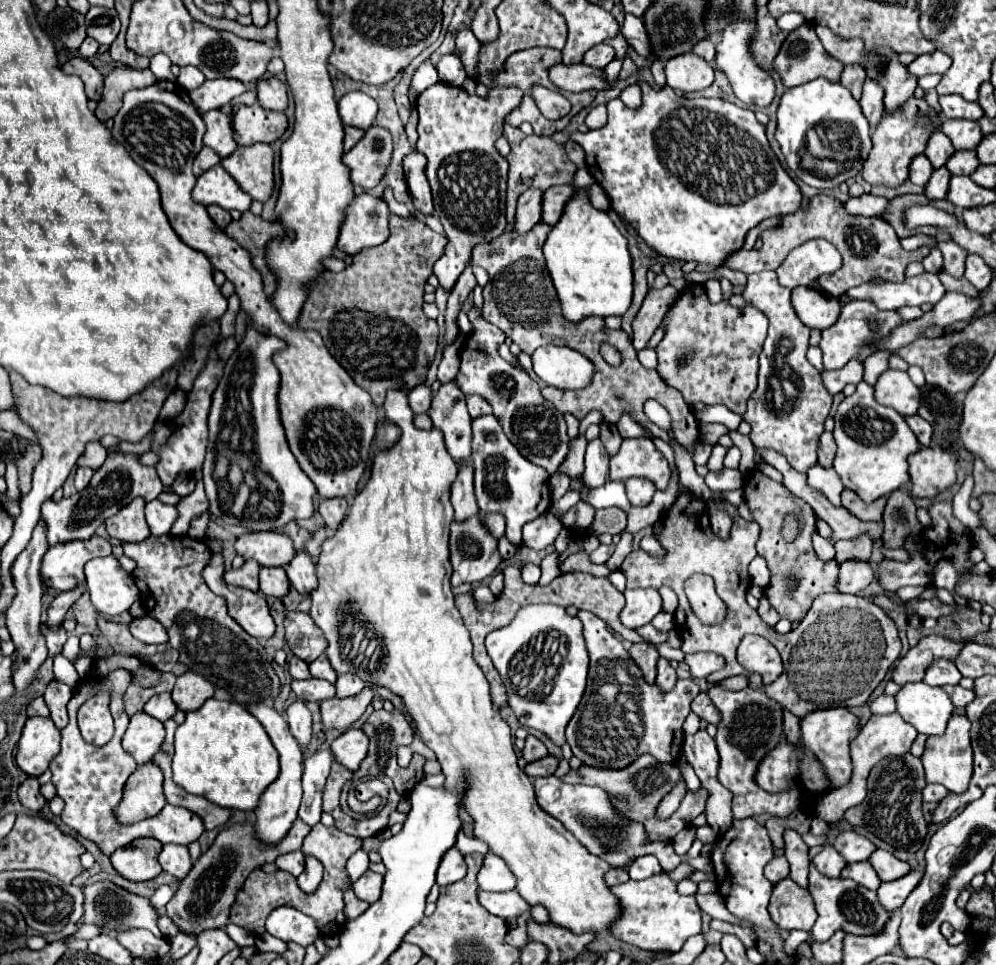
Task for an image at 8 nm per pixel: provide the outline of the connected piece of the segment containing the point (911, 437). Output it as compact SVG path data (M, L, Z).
M857 384L857 392L845 398L835 412L835 444L837 456L833 468L843 480L843 486L853 490L863 502L875 502L909 482L907 456L919 448L919 442L905 418L893 408L881 406L873 396L873 386Z

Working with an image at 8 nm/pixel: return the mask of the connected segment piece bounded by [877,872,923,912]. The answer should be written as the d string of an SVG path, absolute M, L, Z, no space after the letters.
M909 872L905 878L899 878L897 882L883 882L877 890L877 894L881 896L881 904L885 904L885 908L891 912L901 908L905 898L915 890L921 878L923 872Z

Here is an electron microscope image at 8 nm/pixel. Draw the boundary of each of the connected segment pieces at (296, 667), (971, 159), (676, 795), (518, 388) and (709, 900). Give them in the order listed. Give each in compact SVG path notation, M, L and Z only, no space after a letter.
M293 656L293 658L289 660L289 674L291 674L291 678L299 678L299 680L311 678L309 666L307 666L301 658L297 658L297 656Z
M967 150L967 152L955 152L949 162L947 162L947 168L951 174L963 174L963 176L971 176L977 166L979 166L979 158L977 158L977 152L975 150Z
M679 782L669 796L663 798L661 806L657 808L657 816L659 818L669 818L669 814L673 814L677 810L677 806L681 804L681 794L685 794L685 782Z
M477 308L469 312L469 320L473 322L475 332L461 352L461 370L457 374L461 390L465 390L465 394L481 394L493 406L493 414L513 446L517 450L523 450L521 454L529 458L529 462L553 474L569 452L569 436L563 414L541 396L539 384L529 374L525 374L523 370L515 370L499 356L497 346L505 342L507 336L497 326L485 322L477 314Z
M697 894L695 898L697 898L699 908L703 912L707 912L711 918L719 918L719 920L725 920L725 922L731 922L731 924L737 924L737 926L747 926L745 922L741 922L739 918L735 918L727 910L727 906L725 906L725 902L723 902L723 898L719 894L705 894L705 896Z

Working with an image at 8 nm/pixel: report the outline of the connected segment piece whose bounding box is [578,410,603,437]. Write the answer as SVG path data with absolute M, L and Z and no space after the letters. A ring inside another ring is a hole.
M598 410L590 411L585 418L580 421L578 437L584 435L591 424L600 424L603 422L603 416Z

